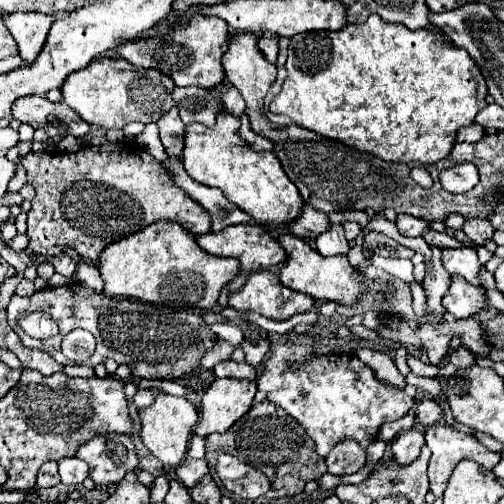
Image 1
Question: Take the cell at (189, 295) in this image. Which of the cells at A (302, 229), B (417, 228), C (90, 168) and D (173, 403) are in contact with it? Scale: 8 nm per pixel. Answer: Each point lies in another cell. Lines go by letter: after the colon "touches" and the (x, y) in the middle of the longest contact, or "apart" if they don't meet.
A: apart
B: apart
C: touches (145, 227)
D: apart

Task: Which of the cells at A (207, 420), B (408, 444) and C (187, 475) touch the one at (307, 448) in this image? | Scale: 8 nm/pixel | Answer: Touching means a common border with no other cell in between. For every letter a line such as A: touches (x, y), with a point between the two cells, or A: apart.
A: touches (231, 425)
B: apart
C: touches (207, 465)

